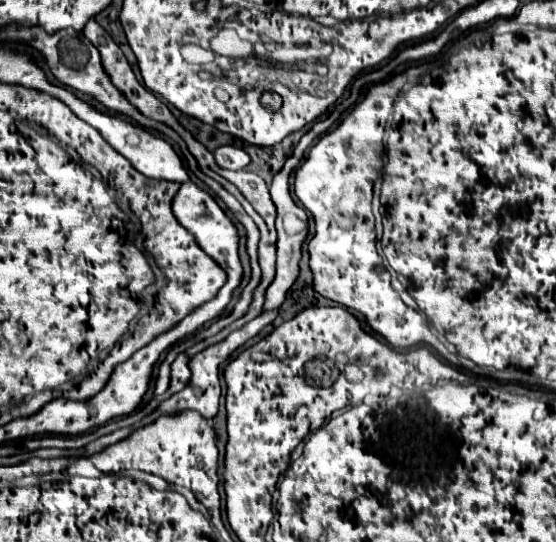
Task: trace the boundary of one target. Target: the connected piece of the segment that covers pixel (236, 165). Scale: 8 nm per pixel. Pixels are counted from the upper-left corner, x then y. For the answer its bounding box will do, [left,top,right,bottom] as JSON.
[214,145,250,171]

